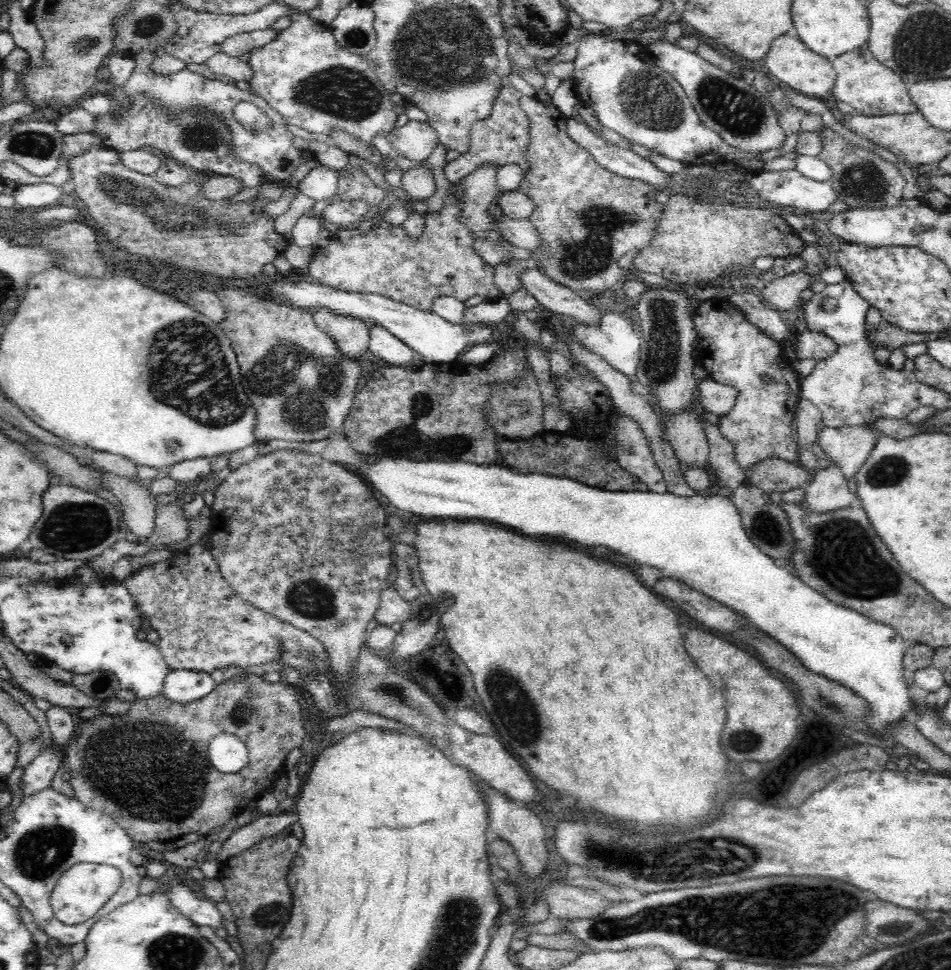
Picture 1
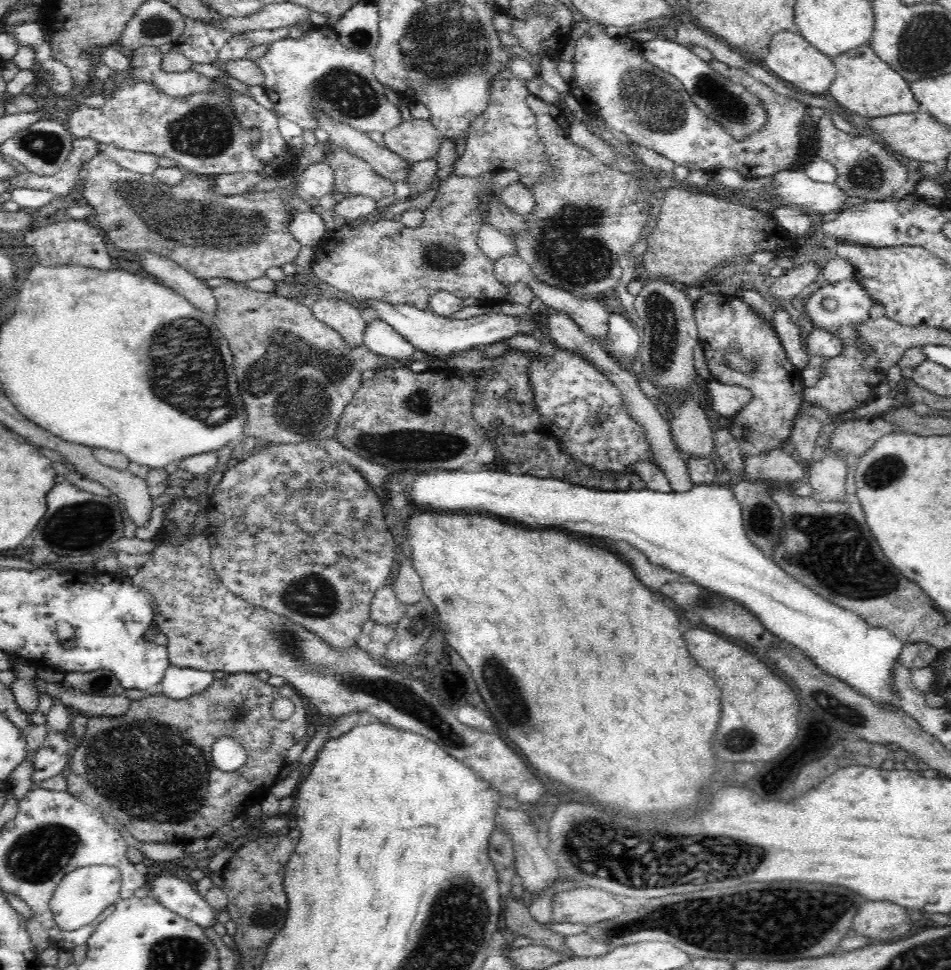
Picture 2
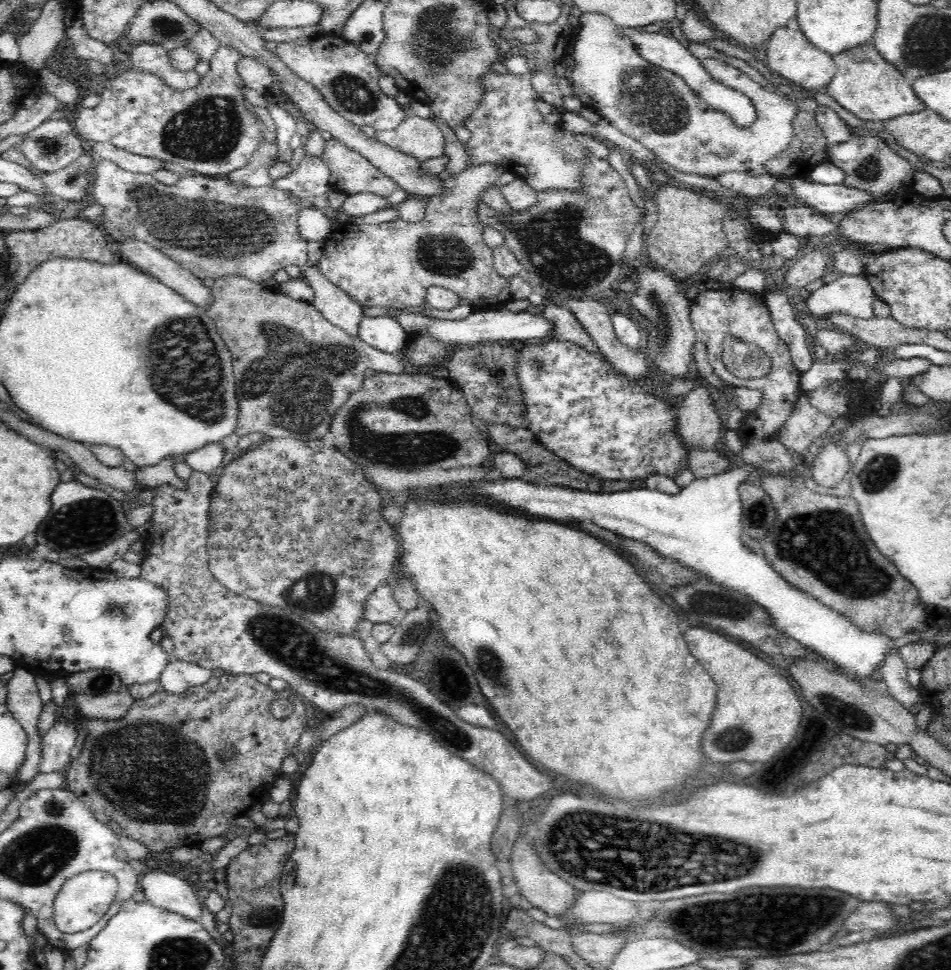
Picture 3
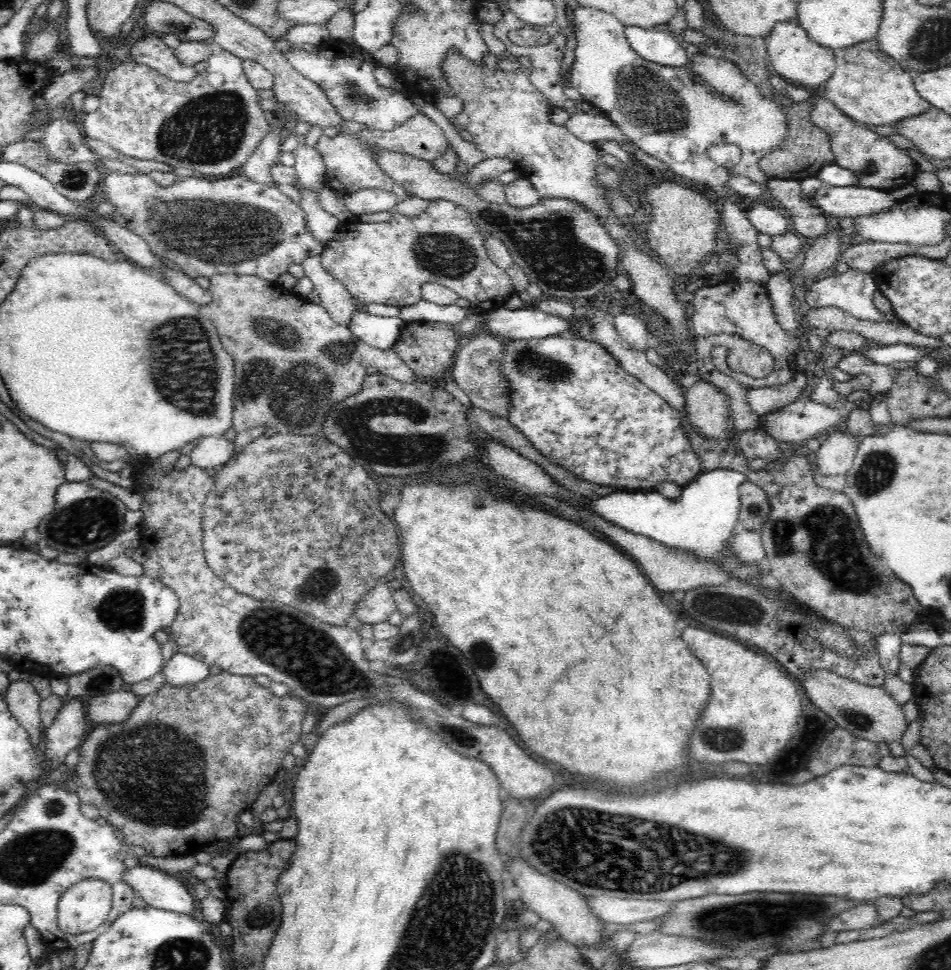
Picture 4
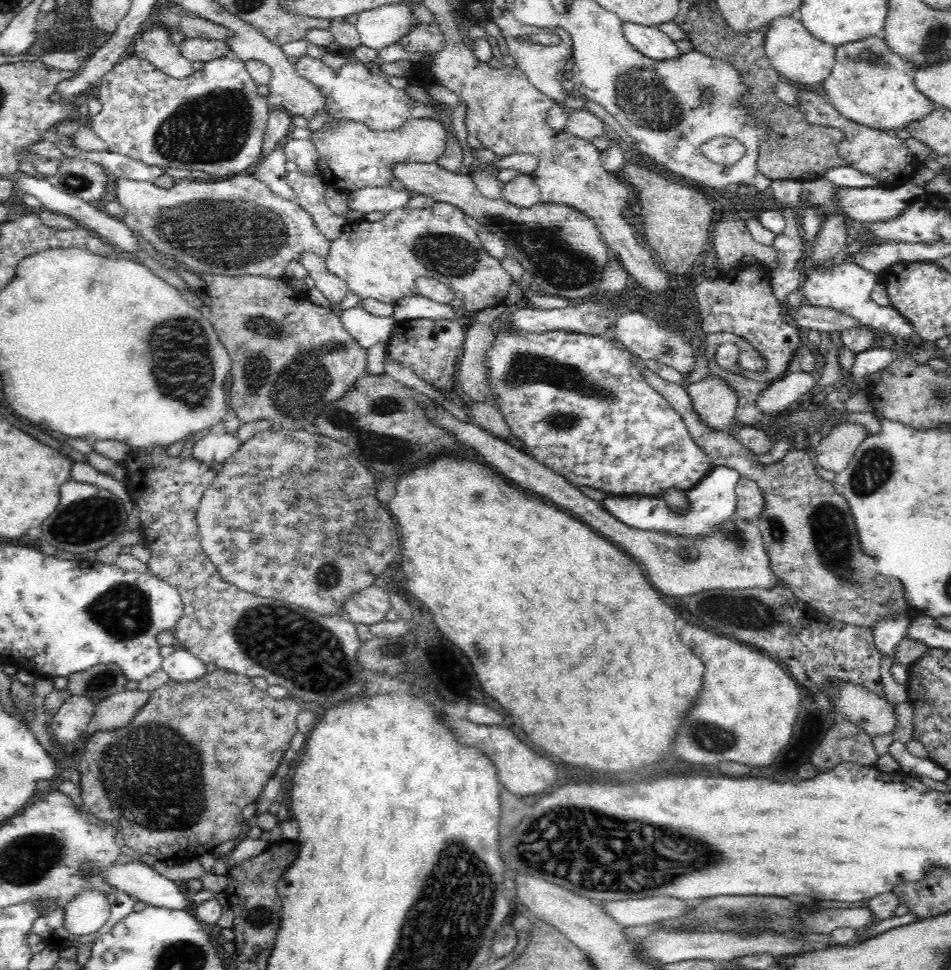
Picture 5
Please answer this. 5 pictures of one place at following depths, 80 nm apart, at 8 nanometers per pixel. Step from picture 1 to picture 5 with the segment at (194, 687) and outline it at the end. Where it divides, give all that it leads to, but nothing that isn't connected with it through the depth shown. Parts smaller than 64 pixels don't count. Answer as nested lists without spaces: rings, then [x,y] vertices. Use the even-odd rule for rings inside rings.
[[[179,647],[163,659],[161,669],[170,677],[171,682],[194,682],[207,673],[206,665],[199,658]]]

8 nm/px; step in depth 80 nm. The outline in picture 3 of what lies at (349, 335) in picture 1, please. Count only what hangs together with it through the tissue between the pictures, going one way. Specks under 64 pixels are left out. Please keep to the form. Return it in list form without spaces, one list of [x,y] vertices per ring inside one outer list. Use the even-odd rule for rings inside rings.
[[[309,244],[307,264],[302,267],[302,276],[309,280],[308,284],[315,290],[312,305],[324,319],[356,338],[359,336],[361,320],[365,316],[362,305],[353,301],[348,293],[333,285],[318,271],[317,263],[321,254],[320,244]]]

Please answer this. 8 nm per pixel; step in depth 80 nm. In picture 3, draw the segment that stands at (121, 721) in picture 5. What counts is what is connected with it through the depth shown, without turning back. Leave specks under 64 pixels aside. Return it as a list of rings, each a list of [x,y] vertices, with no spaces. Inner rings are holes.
[[[85,693],[72,695],[72,702],[76,705],[78,716],[85,720],[96,718],[119,719],[130,710],[135,701],[129,694],[104,694],[91,696]]]

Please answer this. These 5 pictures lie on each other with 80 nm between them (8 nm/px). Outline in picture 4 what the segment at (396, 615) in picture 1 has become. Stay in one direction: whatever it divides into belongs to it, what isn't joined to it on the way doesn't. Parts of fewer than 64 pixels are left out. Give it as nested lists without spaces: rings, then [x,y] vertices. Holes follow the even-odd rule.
[[[381,582],[360,599],[354,617],[373,626],[380,622],[388,622],[390,616],[397,611],[393,591],[386,583]]]

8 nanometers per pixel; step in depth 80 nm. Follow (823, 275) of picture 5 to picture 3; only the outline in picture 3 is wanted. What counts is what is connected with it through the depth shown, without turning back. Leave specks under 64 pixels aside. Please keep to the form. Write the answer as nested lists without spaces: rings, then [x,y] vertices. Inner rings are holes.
[[[863,275],[840,276],[810,293],[804,309],[822,319],[829,319],[836,313],[868,319],[874,317],[876,299],[874,289]]]

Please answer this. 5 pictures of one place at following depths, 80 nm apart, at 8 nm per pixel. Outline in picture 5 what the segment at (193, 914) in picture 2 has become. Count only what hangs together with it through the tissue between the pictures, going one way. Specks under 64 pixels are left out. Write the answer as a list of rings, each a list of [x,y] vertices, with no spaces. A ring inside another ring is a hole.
[[[145,861],[114,863],[105,870],[105,879],[114,888],[150,906],[184,911],[190,907],[191,895],[184,894],[176,880],[162,876]]]

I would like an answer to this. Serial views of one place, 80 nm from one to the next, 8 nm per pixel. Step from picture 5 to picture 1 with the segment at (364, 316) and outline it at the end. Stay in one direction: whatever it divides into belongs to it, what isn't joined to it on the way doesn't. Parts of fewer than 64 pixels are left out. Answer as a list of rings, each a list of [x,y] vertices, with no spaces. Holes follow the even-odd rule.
[[[376,325],[370,331],[369,348],[372,355],[378,356],[392,366],[402,367],[412,363],[417,352],[400,342],[392,333]]]

